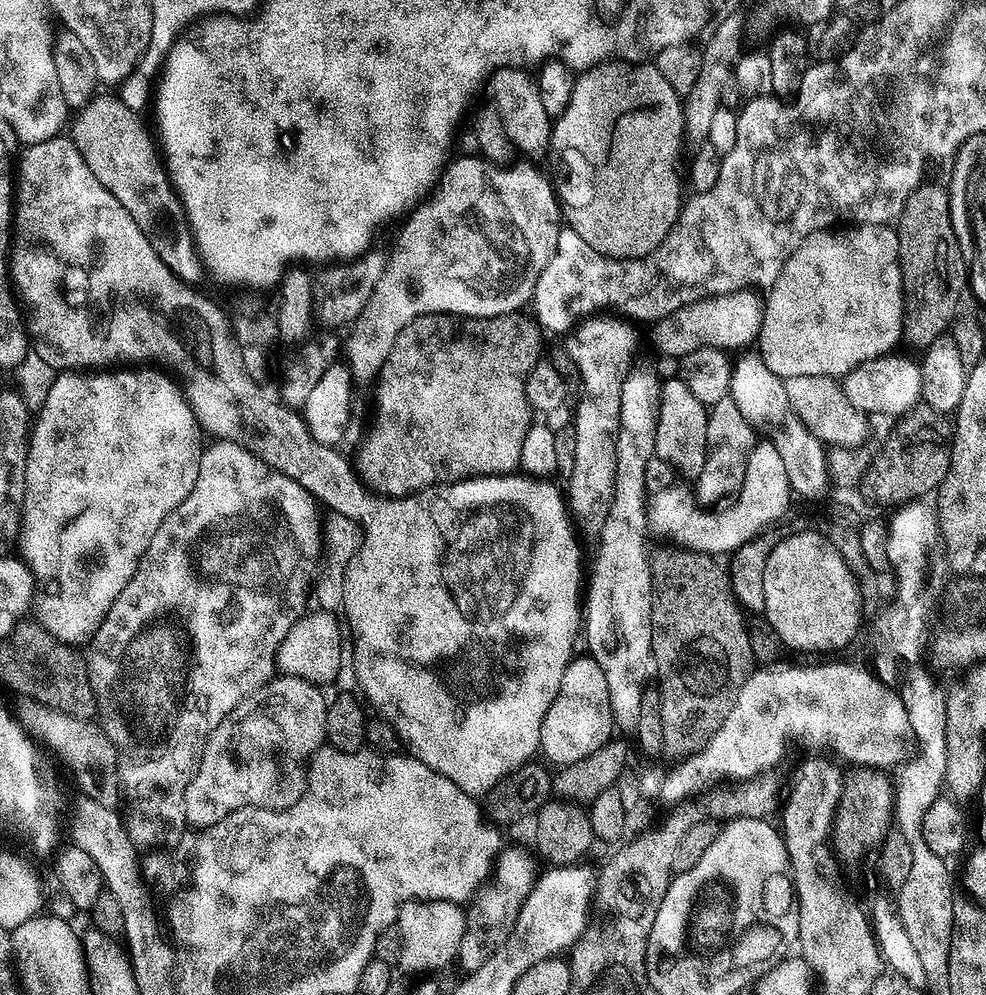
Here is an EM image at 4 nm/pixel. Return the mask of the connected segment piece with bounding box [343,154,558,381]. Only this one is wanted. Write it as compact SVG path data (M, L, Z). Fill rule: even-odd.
M473 154L473 156L460 156L456 161L454 160L441 172L439 180L436 181L435 188L432 189L427 199L417 204L411 212L407 213L406 219L403 221L403 224L405 223L404 229L401 230L400 237L396 240L396 249L393 250L392 256L390 252L390 255L387 257L382 278L378 278L378 286L374 286L374 292L370 294L366 306L347 329L347 332L349 331L348 341L344 344L345 358L343 357L343 359L350 365L351 374L357 381L364 380L367 376L374 378L379 375L380 367L384 365L386 354L390 352L390 346L393 345L394 338L398 336L406 325L414 322L416 316L439 316L443 314L457 318L481 320L482 318L501 316L506 312L523 309L523 304L525 307L532 299L532 291L542 266L546 266L546 262L552 256L558 231L558 224L552 221L552 215L554 217L557 215L558 201L549 177L547 180L538 169L531 168L528 165L531 163L528 162L520 162L524 164L516 162L507 167L494 167L488 160L476 154Z

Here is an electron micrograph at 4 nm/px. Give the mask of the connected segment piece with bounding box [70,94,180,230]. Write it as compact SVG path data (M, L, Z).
M100 95L85 101L71 117L70 139L78 154L82 154L86 166L90 166L90 174L94 174L94 178L98 178L98 182L122 202L140 228L153 230L159 226L160 220L167 218L168 212L179 211L178 197L168 182L157 145L150 132L148 137L141 117L123 104L119 95Z

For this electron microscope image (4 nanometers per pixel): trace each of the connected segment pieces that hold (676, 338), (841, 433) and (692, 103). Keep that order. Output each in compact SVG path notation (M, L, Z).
M735 290L719 294L708 294L704 300L696 300L693 304L681 303L672 309L668 315L651 325L651 343L660 340L660 345L655 347L657 353L662 354L665 348L668 351L663 355L668 358L684 358L689 353L697 352L701 348L744 348L748 343L755 341L760 332L760 314L762 300L752 290Z
M799 376L784 381L791 411L825 446L833 449L854 449L869 443L869 417L846 400L841 387L831 388L828 383L823 376Z
M728 14L725 20L713 27L707 33L708 41L704 44L704 53L701 51L698 56L698 71L696 79L692 81L687 89L688 100L683 101L684 111L684 136L692 144L700 144L708 136L712 123L716 120L716 111L720 108L720 95L724 92L724 83L729 83L734 72L734 65L739 59L740 50L740 20L736 14Z

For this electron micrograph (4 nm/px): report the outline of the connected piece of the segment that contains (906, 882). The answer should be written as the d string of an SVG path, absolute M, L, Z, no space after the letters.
M914 836L911 842L911 864L907 868L906 878L895 889L896 904L894 903L894 913L897 921L901 925L907 942L919 959L924 961L922 956L922 942L926 942L928 934L932 938L932 932L936 934L940 928L948 928L951 924L956 898L952 896L952 886L950 884L950 872L946 866L945 857L934 854L926 847L923 837Z

